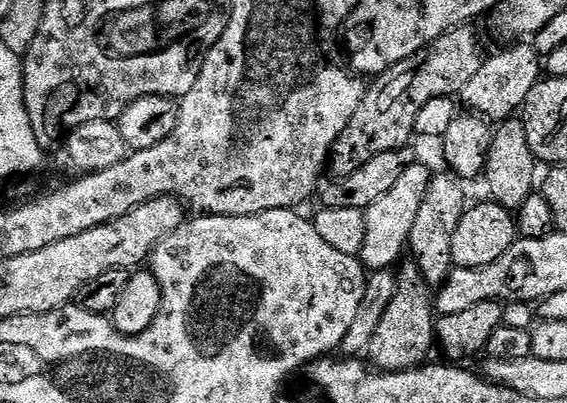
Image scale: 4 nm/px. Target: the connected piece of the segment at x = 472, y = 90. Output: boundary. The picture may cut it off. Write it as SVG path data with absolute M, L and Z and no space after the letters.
M510 44L499 54L494 54L485 59L480 68L480 72L476 72L476 76L472 76L472 80L468 80L468 84L464 84L460 95L461 101L467 102L469 109L473 113L482 115L483 118L494 124L501 124L508 118L515 117L525 107L528 100L528 92L532 92L532 88L536 88L536 84L543 77L544 62L530 44Z

